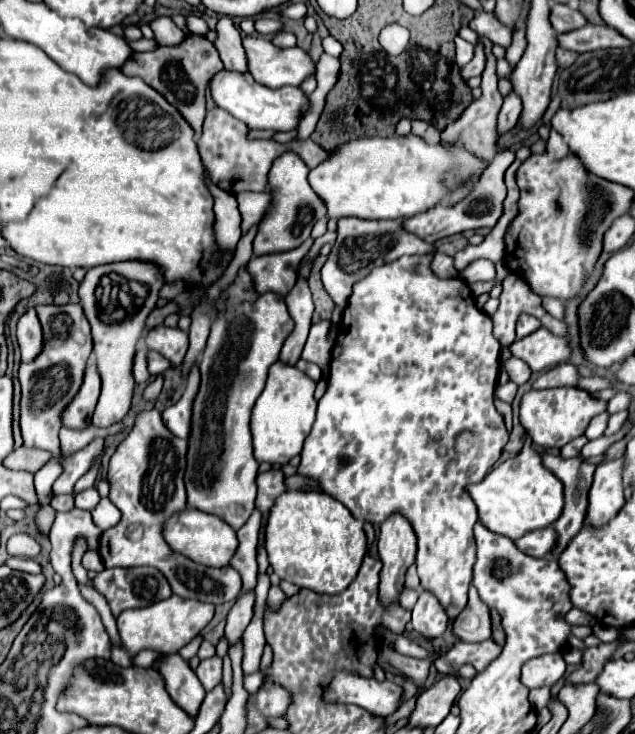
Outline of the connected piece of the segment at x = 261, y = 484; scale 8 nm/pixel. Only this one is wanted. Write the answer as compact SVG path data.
M268 470L258 474L258 498L256 498L256 508L260 508L264 514L274 506L276 498L284 494L286 482L282 470Z

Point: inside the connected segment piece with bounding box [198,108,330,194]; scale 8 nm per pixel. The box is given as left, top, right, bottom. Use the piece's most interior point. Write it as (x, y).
(236, 163)

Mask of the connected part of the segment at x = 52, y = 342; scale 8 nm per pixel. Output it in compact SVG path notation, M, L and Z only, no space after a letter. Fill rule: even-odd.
M40 304L40 306L36 306L36 312L38 312L38 318L42 324L44 344L42 344L42 354L38 358L34 358L34 362L28 362L28 364L22 362L18 368L18 378L20 378L20 386L22 386L20 432L22 432L24 446L48 450L52 454L52 458L60 462L62 474L56 478L52 492L54 494L72 494L76 480L92 466L94 458L104 448L104 438L94 438L82 450L78 450L70 456L64 456L60 450L60 440L58 440L58 432L62 428L62 412L72 402L72 398L78 394L82 376L84 376L84 366L92 352L90 324L88 324L80 304L64 304L64 306Z

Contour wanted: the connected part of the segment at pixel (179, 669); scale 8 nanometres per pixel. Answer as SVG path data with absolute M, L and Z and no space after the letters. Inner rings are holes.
M180 654L164 656L160 662L160 674L166 680L166 690L172 700L192 718L196 718L202 698L206 696L202 684L198 682L196 672L182 660Z

